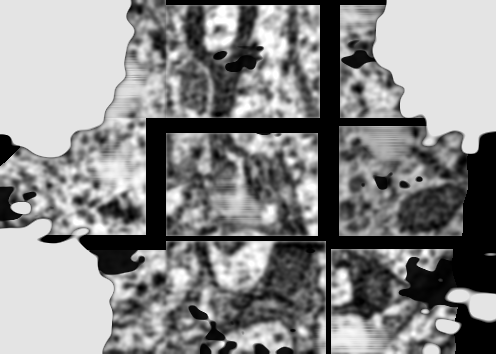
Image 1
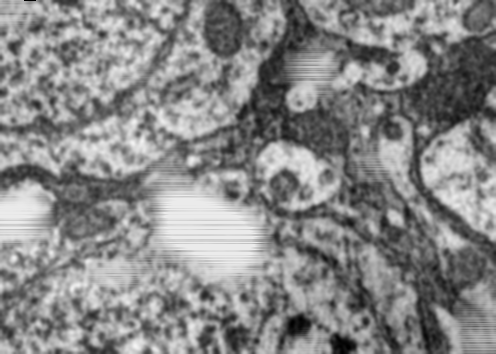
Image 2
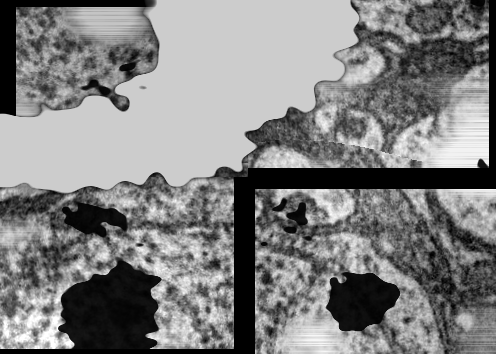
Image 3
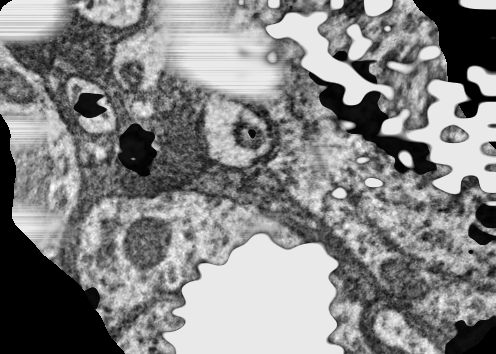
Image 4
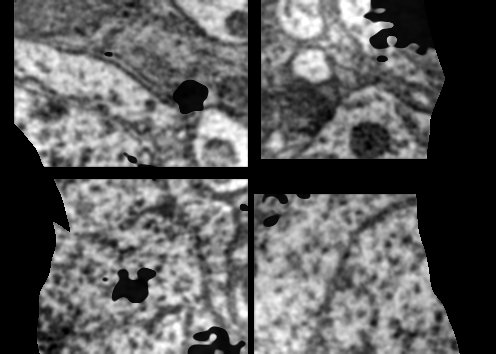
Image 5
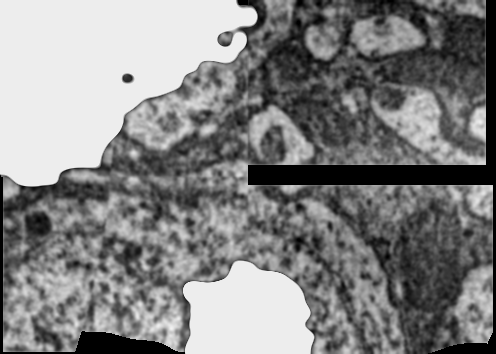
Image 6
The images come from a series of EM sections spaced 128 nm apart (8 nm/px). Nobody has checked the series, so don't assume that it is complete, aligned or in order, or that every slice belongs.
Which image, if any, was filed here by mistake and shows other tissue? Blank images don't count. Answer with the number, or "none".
none

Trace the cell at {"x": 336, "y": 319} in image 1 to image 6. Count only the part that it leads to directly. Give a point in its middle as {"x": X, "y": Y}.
{"x": 382, "y": 36}

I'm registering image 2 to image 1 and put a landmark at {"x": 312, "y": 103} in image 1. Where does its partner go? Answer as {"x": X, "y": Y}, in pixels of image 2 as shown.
{"x": 110, "y": 96}

